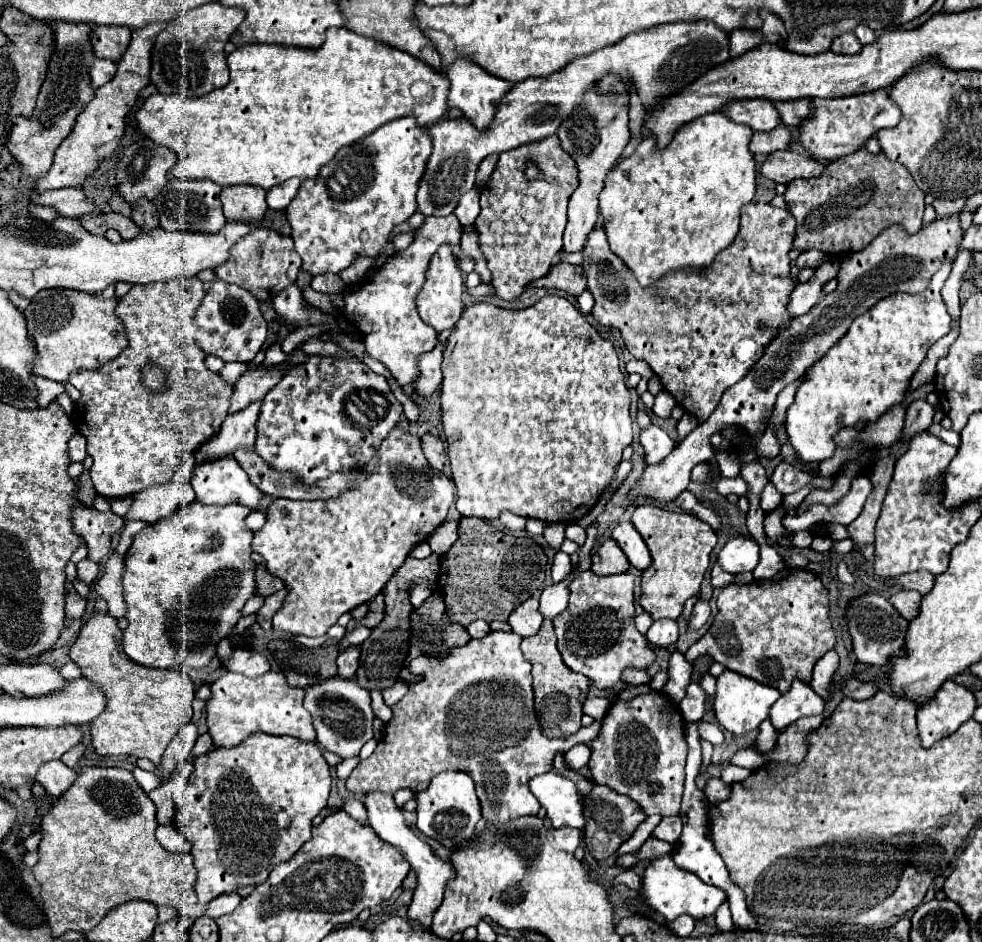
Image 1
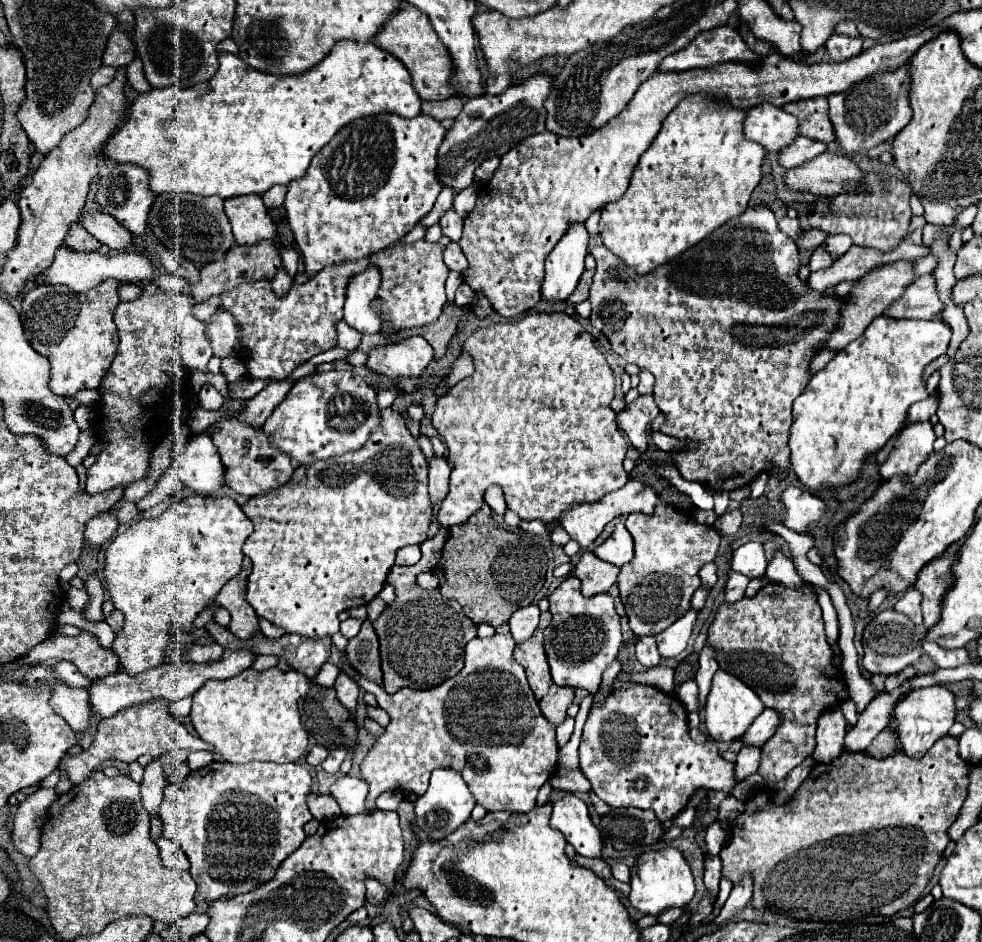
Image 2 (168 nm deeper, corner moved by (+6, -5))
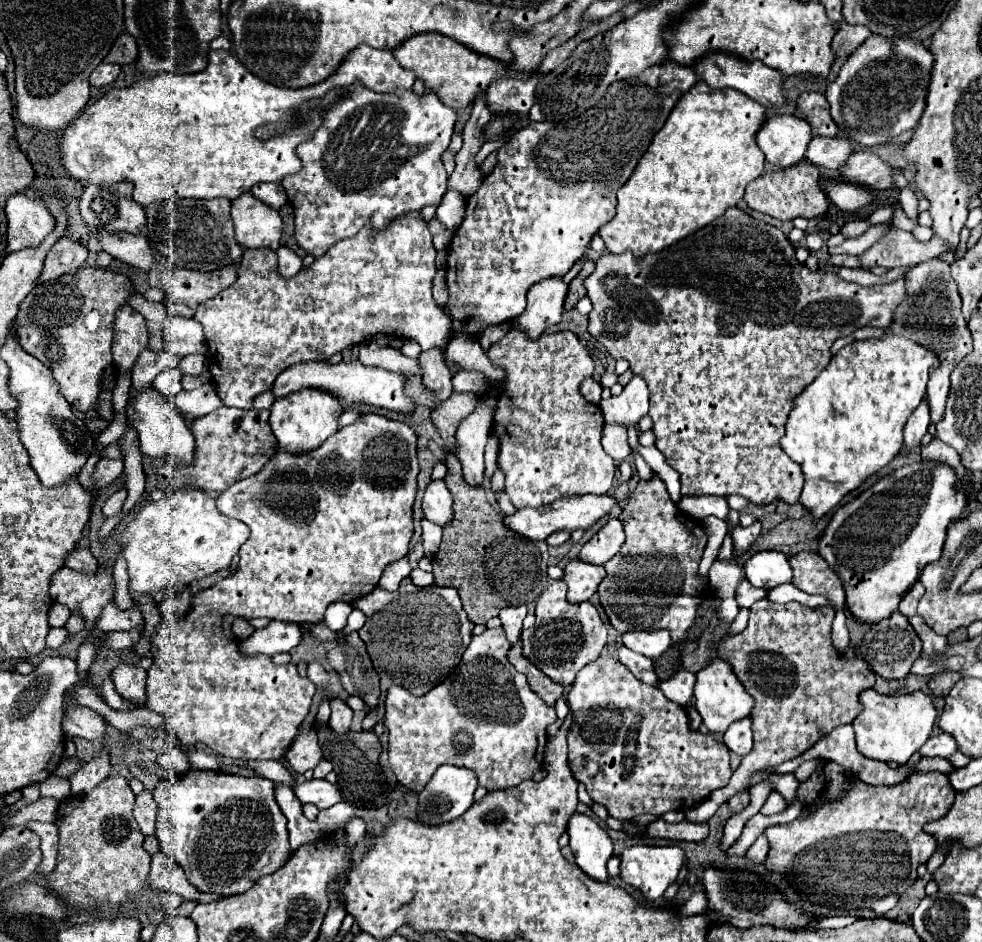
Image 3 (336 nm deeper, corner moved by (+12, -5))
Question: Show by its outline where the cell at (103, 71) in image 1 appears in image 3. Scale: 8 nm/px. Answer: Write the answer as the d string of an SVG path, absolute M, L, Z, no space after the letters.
M102 62L92 74L90 74L90 84L100 88L100 86L106 86L110 82L114 82L120 74L120 66L118 64L106 64Z

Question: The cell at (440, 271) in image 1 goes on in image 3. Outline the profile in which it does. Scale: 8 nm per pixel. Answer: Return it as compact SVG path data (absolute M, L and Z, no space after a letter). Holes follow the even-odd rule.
M416 212L416 216L404 216L404 220L396 220L396 224L392 224L388 232L380 232L376 240L364 240L364 236L368 236L368 232L360 232L360 236L352 240L334 244L326 252L324 260L314 260L308 268L300 270L288 280L276 272L276 252L244 250L240 276L236 282L196 308L194 320L204 326L204 336L210 350L210 374L214 374L214 384L224 406L248 410L252 408L252 398L270 390L276 376L284 368L308 360L324 362L350 344L362 344L370 340L368 336L376 332L384 332L392 338L416 338L422 350L444 348L448 344L452 320L436 308L432 298L436 248L420 212ZM212 360L216 360L218 366L212 366Z

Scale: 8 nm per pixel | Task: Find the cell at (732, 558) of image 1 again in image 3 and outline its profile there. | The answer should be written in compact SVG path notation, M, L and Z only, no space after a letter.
M760 550L744 562L746 578L752 586L770 590L792 580L788 558L778 550Z

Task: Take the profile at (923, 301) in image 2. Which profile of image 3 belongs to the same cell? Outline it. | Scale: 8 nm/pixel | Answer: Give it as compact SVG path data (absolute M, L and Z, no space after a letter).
M728 208L724 216L718 220L710 222L702 230L690 234L688 238L668 246L668 250L658 252L658 254L648 254L642 258L636 258L630 252L624 254L612 254L604 252L598 262L596 270L592 276L586 278L586 290L588 298L592 300L592 312L588 314L588 332L618 360L624 358L630 362L630 368L634 374L640 374L648 382L650 390L650 418L654 422L652 432L656 434L656 448L666 456L668 464L680 472L680 482L682 482L682 494L684 496L730 496L730 494L740 494L748 498L754 504L770 504L774 498L780 498L788 504L794 504L800 498L802 484L804 484L804 474L802 468L788 458L786 452L780 448L780 438L784 436L784 424L786 416L792 408L792 398L798 396L830 362L830 346L834 344L836 338L852 334L860 326L874 326L874 328L888 328L892 324L896 308L904 302L908 296L906 292L906 282L904 278L898 278L890 284L882 286L860 286L852 282L844 282L832 272L808 272L806 266L798 264L794 258L794 248L788 242L788 238L770 224L762 224L750 214L746 214L740 208Z

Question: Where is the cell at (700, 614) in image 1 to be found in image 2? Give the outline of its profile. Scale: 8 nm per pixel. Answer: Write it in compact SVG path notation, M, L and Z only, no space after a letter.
M690 610L674 624L670 624L666 630L662 630L660 634L654 634L654 638L658 640L658 652L662 658L674 658L686 648L694 622L696 622L696 612Z

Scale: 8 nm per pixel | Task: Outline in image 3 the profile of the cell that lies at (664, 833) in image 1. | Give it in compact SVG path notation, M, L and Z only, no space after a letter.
M636 844L636 846L630 846L622 852L620 856L620 864L622 864L622 872L620 872L620 878L634 886L636 890L640 890L640 894L646 898L646 900L658 900L666 888L670 884L676 882L684 862L686 862L686 854L680 846L646 846L646 844Z

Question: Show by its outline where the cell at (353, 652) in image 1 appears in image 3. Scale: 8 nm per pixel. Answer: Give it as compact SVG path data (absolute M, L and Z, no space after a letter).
M332 698L330 700L330 708L332 708L332 714L330 714L330 728L334 728L336 732L348 732L350 730L350 720L352 720L352 710L350 706L342 700L342 698Z

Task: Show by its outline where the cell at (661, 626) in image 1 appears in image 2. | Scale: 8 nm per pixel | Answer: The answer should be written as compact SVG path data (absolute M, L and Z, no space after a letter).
M642 636L636 642L636 660L646 666L646 668L654 668L660 664L660 652L656 648L656 640L652 636Z

